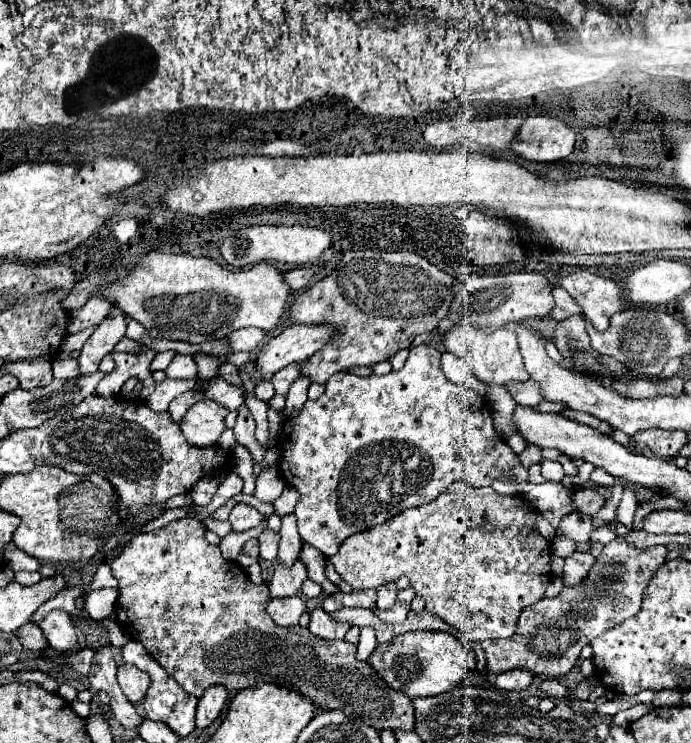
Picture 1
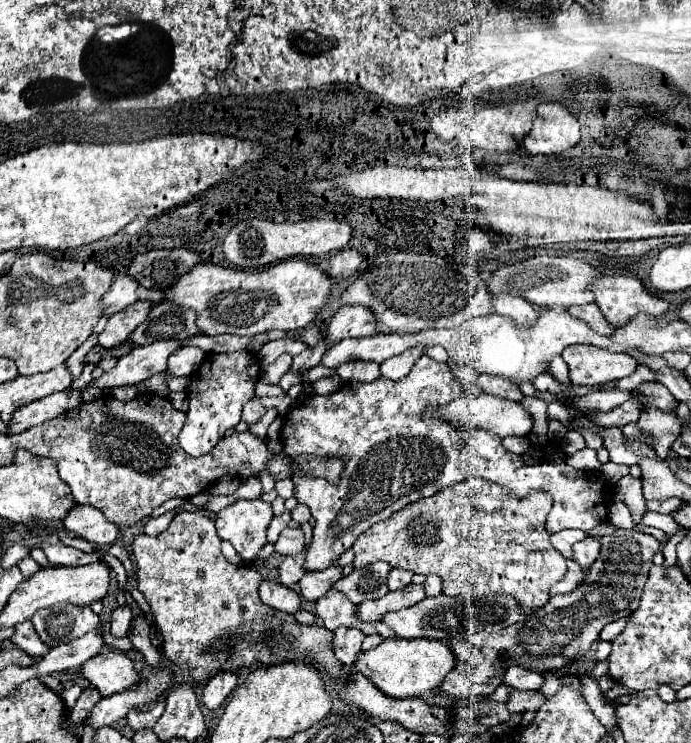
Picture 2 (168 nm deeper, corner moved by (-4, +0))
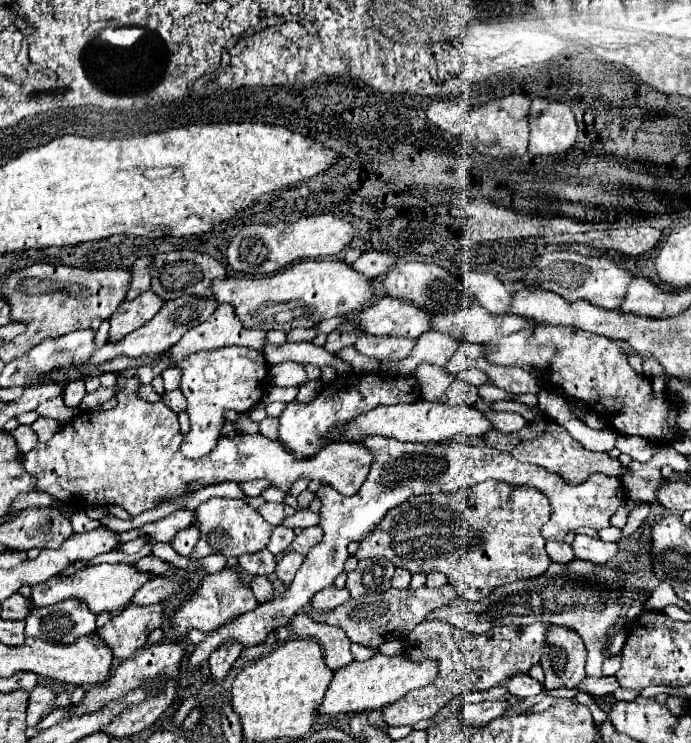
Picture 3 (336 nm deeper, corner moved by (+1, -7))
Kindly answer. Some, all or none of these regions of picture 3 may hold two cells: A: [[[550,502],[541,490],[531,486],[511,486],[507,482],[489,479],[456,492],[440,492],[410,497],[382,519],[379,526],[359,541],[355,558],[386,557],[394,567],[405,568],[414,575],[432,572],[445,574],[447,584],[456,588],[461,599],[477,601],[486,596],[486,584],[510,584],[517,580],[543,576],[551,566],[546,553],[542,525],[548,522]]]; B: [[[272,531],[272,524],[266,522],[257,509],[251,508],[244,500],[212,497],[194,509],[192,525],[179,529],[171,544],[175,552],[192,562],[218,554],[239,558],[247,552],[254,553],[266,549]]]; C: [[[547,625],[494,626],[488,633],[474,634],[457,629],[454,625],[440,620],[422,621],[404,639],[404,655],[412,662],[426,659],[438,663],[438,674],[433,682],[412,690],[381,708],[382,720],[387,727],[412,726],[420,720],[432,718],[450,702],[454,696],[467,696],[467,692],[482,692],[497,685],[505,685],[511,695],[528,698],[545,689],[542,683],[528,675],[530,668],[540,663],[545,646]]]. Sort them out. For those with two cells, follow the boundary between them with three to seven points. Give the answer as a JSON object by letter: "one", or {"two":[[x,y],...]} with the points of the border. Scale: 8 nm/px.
{"A":"one","B":{"two":[[192,525],[199,531],[199,538],[195,542],[194,549],[189,558]]},"C":{"two":[[527,673],[512,675],[506,681],[506,684]]}}

